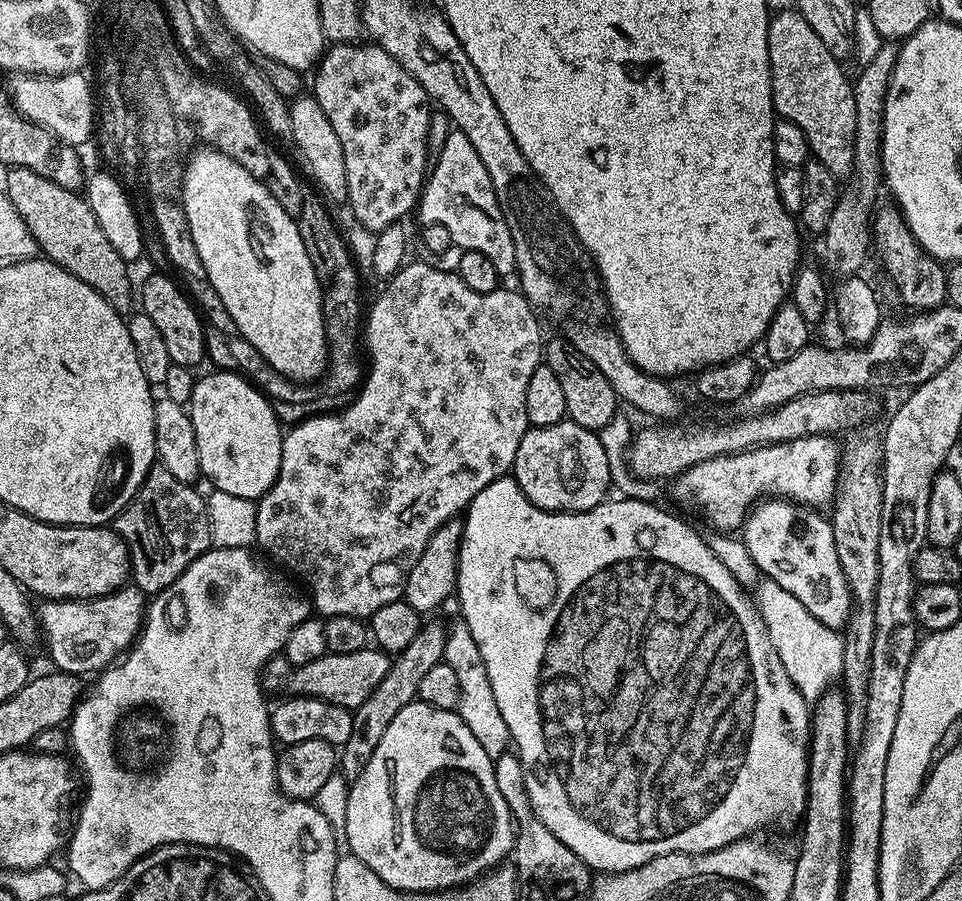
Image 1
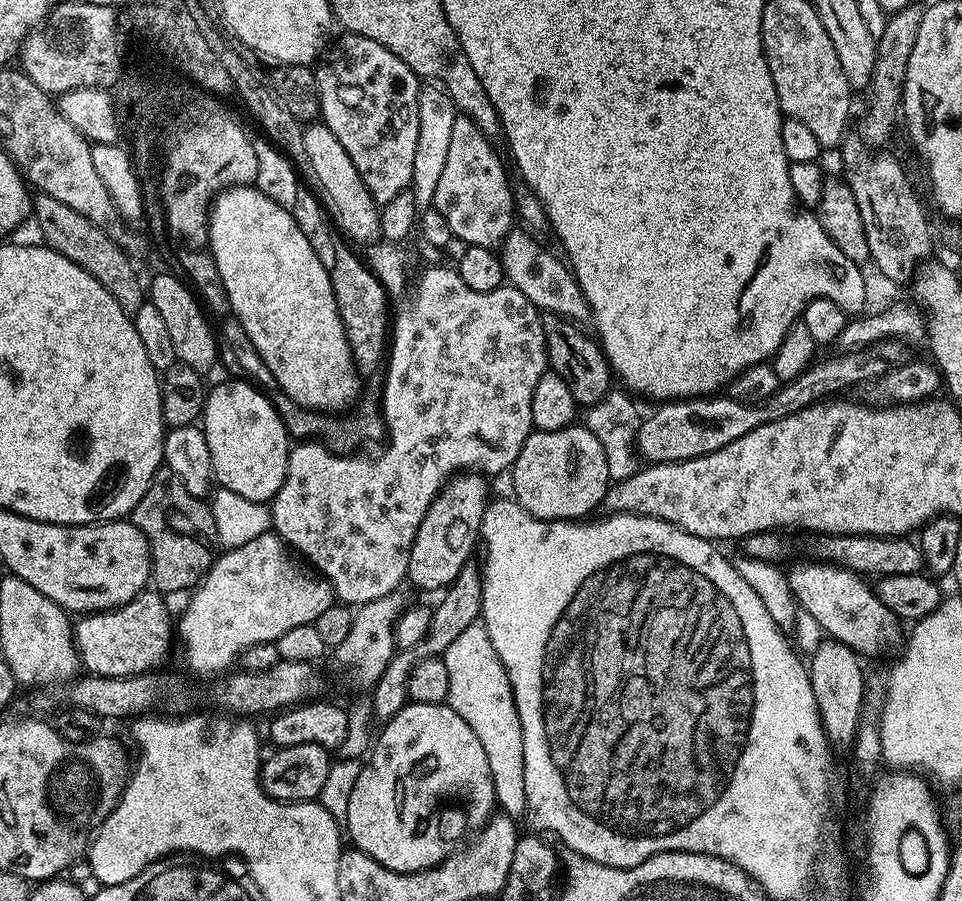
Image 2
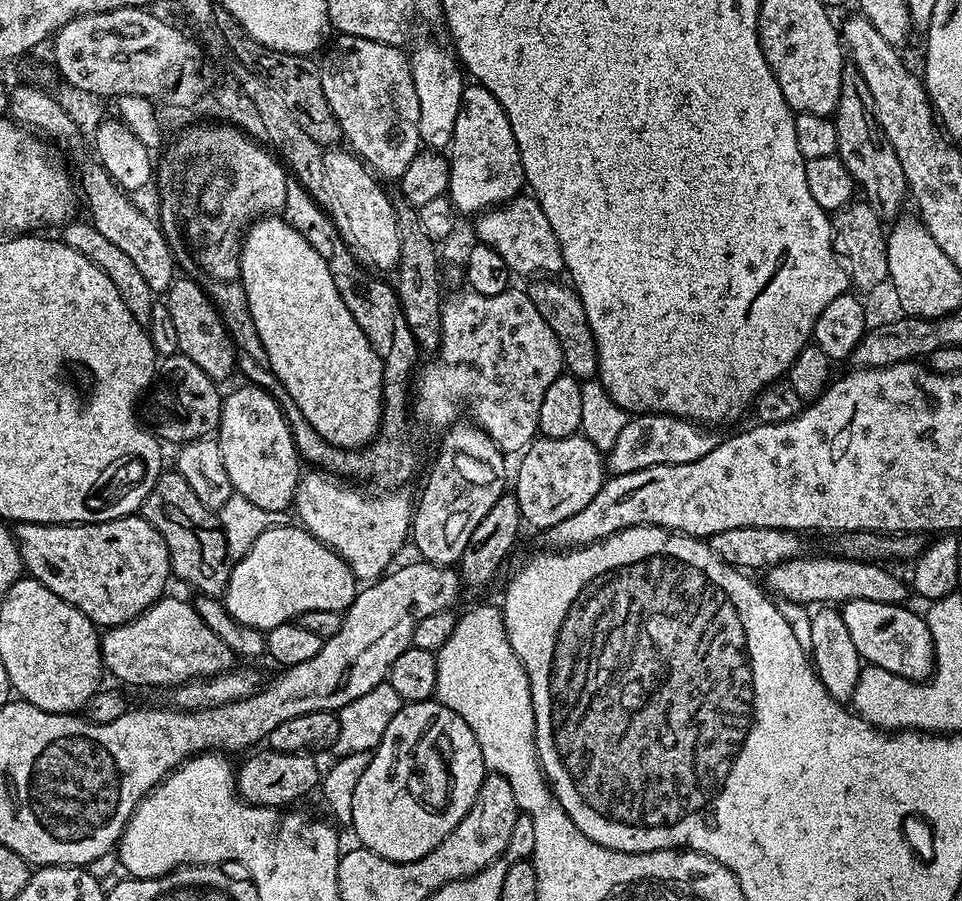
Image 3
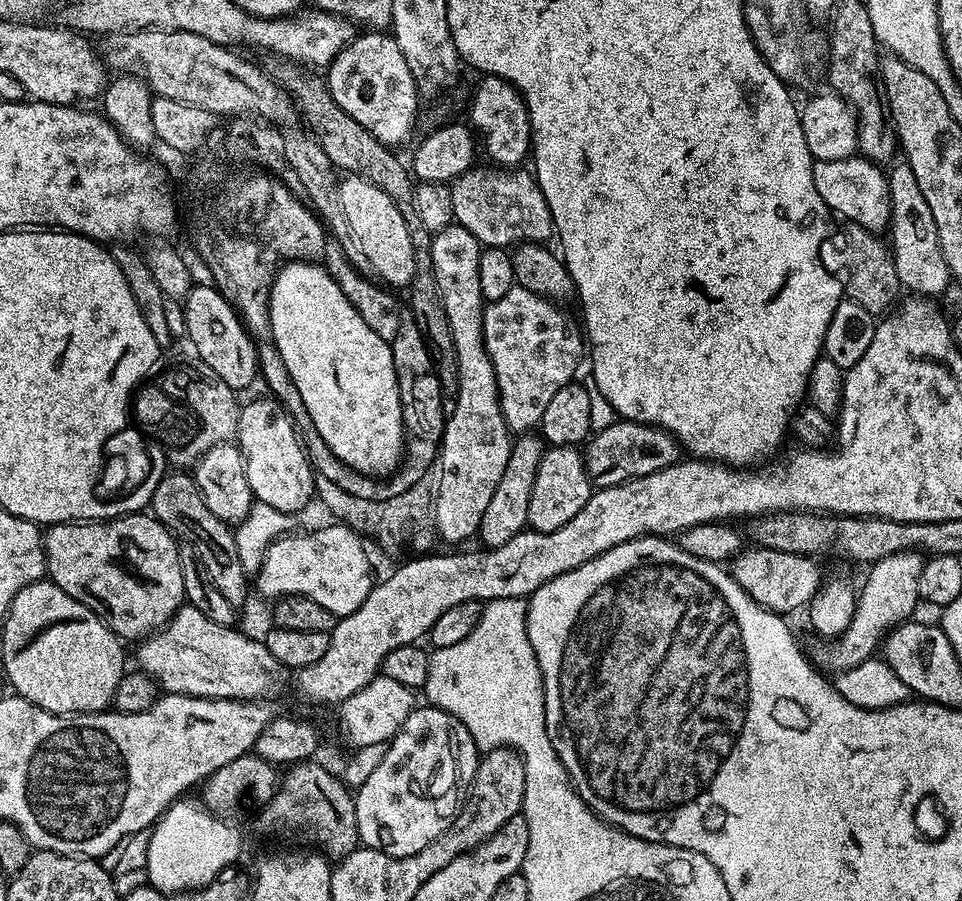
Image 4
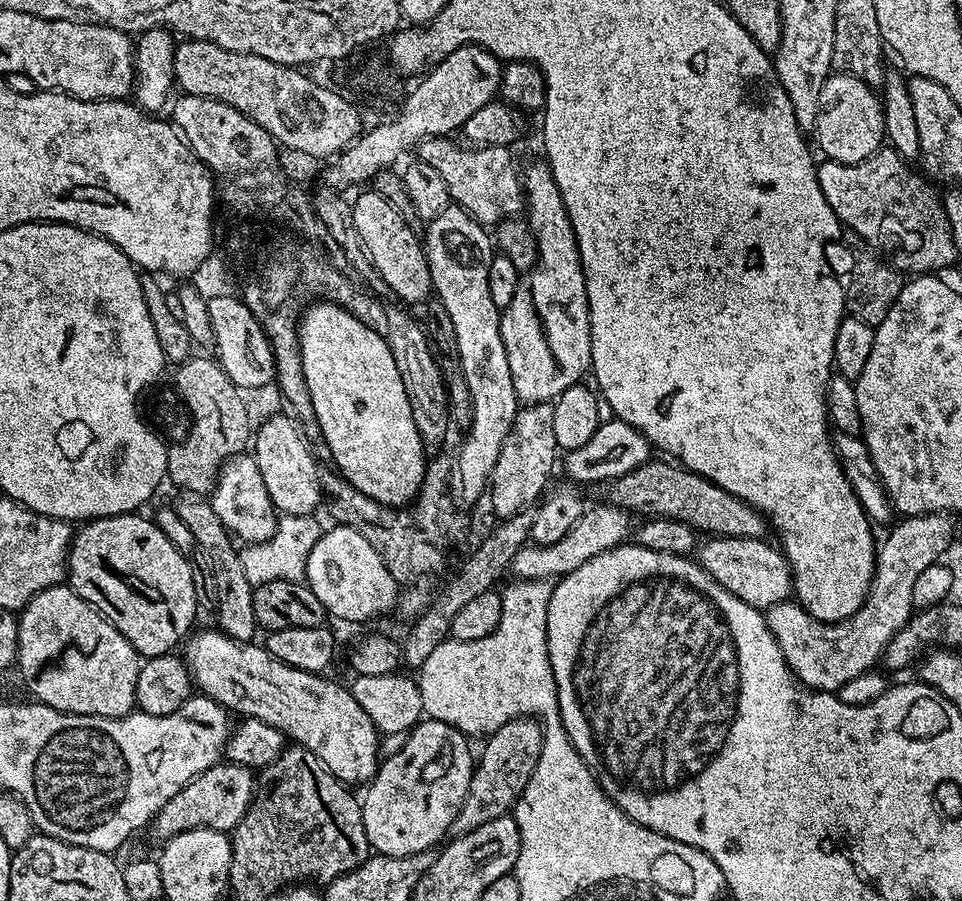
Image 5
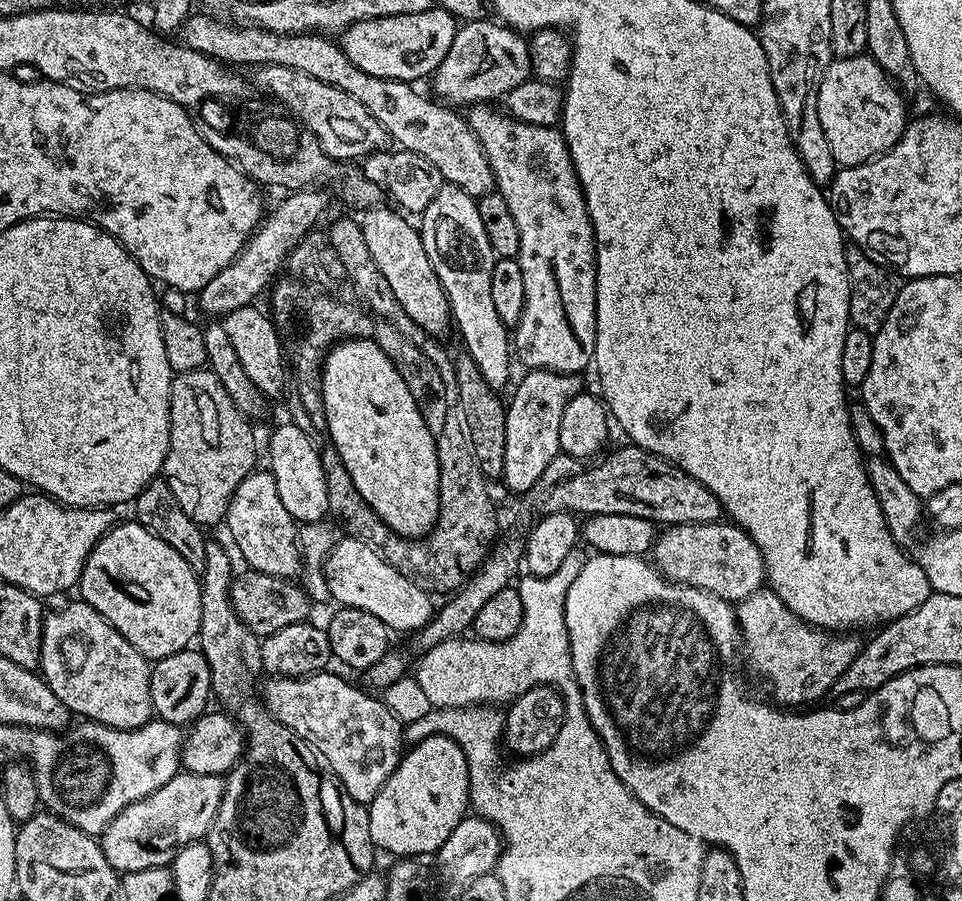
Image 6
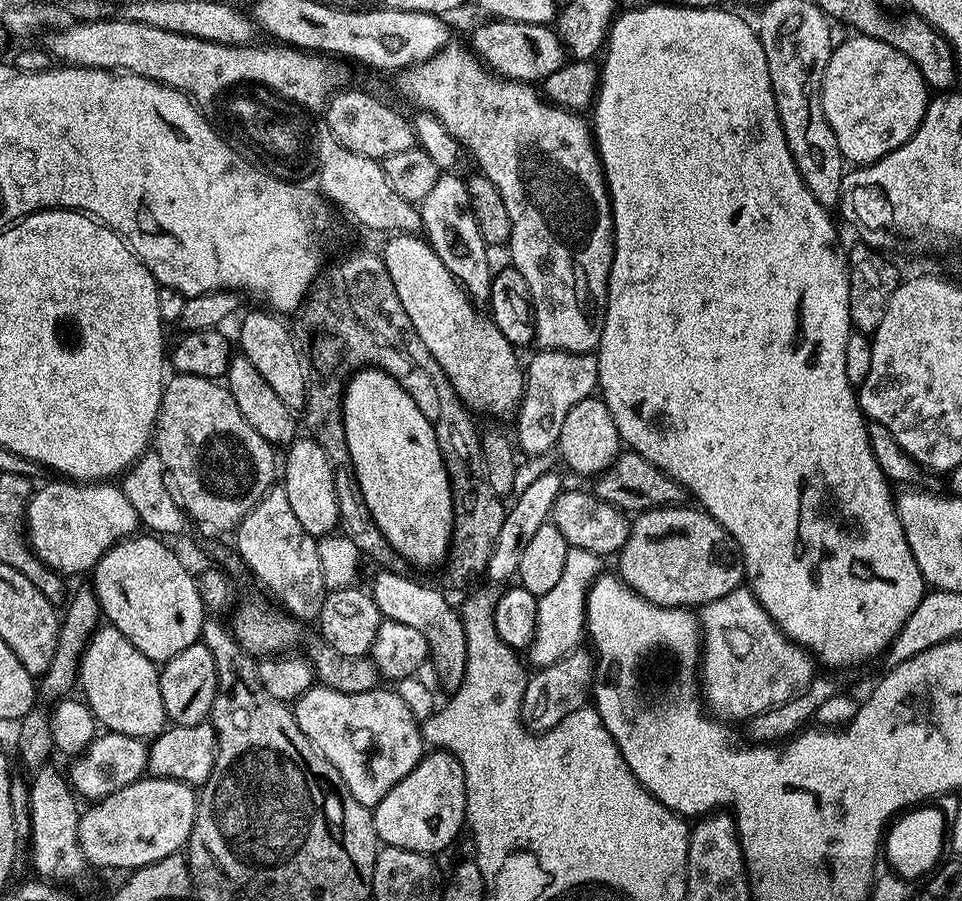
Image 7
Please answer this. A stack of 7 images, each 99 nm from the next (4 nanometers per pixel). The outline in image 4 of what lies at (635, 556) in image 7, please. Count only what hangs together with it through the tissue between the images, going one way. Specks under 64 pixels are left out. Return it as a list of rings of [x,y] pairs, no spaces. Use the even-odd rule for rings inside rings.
[[[748,546],[731,561],[730,571],[734,582],[738,582],[738,586],[742,586],[742,590],[754,598],[754,602],[771,612],[789,614],[795,608],[803,609],[811,604],[816,597],[822,583],[820,568],[816,564],[819,563],[811,556],[782,554],[782,550]]]

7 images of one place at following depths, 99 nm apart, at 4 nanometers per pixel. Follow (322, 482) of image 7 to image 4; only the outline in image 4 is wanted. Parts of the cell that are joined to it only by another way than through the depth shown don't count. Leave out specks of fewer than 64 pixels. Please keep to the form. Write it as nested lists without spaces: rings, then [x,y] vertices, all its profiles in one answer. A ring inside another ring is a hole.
[[[275,398],[268,400],[252,400],[245,403],[240,410],[240,424],[236,428],[235,439],[242,458],[246,478],[250,482],[250,490],[257,501],[272,506],[275,510],[299,514],[308,503],[313,503],[316,490],[316,476],[308,461],[305,445],[296,431],[292,418],[287,409]]]

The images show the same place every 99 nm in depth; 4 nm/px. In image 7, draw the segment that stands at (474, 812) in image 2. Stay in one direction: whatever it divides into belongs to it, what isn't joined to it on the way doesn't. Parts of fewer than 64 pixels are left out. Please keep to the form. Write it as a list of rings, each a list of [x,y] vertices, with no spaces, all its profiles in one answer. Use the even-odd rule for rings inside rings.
[[[432,750],[376,804],[372,821],[381,845],[435,854],[455,842],[460,828],[462,832],[466,824],[465,810],[466,782],[462,766],[450,753]]]

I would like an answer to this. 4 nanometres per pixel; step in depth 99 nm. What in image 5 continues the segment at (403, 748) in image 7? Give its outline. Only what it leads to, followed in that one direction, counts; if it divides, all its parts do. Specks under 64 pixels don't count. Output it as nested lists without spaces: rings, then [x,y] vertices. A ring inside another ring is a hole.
[[[211,630],[212,632],[193,631],[187,637],[186,643],[183,645],[182,659],[188,666],[189,672],[192,673],[192,679],[195,687],[199,689],[205,696],[209,696],[211,700],[216,701],[224,708],[228,709],[229,713],[239,715],[244,718],[258,718],[258,722],[266,722],[266,726],[274,726],[274,730],[284,733],[289,741],[295,742],[299,747],[310,750],[324,765],[330,770],[330,774],[334,774],[334,778],[338,778],[345,786],[353,786],[352,784],[367,785],[372,777],[376,774],[376,769],[381,763],[379,752],[379,744],[381,740],[381,733],[377,731],[374,722],[371,721],[370,715],[362,710],[362,706],[358,704],[358,699],[354,698],[351,687],[335,684],[332,680],[327,680],[329,677],[324,674],[317,674],[314,672],[307,672],[306,670],[298,670],[294,666],[286,666],[286,662],[278,662],[278,658],[274,658],[274,654],[270,654],[267,648],[261,646],[256,642],[245,642],[243,640],[231,640],[229,636],[225,636],[219,630]]]

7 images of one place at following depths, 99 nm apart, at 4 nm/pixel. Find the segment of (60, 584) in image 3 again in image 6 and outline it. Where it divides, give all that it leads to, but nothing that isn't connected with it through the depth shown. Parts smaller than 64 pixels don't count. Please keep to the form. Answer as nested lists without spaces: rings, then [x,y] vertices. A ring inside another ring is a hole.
[[[137,522],[113,523],[112,529],[96,543],[94,550],[90,550],[80,575],[78,596],[85,604],[94,606],[94,610],[98,610],[98,614],[102,614],[102,618],[106,618],[110,626],[114,626],[114,630],[118,630],[118,634],[122,634],[122,638],[126,638],[126,642],[137,648],[149,662],[189,647],[200,631],[202,602],[197,569],[188,564],[173,546]]]

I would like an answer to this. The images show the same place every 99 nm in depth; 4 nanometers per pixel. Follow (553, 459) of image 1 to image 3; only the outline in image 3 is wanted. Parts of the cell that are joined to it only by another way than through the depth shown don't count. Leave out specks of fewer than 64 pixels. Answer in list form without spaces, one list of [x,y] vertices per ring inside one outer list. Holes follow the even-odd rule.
[[[581,434],[553,440],[537,438],[524,449],[519,460],[520,465],[517,468],[515,465],[514,468],[514,495],[520,507],[520,515],[525,525],[533,524],[541,530],[558,526],[558,522],[578,514],[578,510],[582,510],[582,506],[586,506],[586,502],[590,502],[590,498],[598,494],[606,479],[605,457]]]

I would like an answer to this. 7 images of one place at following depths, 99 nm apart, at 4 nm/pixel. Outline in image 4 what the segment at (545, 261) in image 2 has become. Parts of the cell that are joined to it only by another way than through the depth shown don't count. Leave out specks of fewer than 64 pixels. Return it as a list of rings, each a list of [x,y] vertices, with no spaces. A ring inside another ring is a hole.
[[[473,166],[451,181],[454,221],[461,224],[480,245],[511,249],[517,244],[543,244],[553,239],[550,206],[531,171],[499,166]]]

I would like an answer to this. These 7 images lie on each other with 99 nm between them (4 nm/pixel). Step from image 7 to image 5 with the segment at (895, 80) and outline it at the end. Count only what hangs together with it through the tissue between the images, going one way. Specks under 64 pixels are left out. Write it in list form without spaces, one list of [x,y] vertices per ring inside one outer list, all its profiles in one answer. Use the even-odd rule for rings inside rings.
[[[829,75],[818,94],[815,136],[817,146],[827,159],[837,160],[845,166],[863,164],[866,158],[880,151],[886,140],[881,97],[857,76]]]

